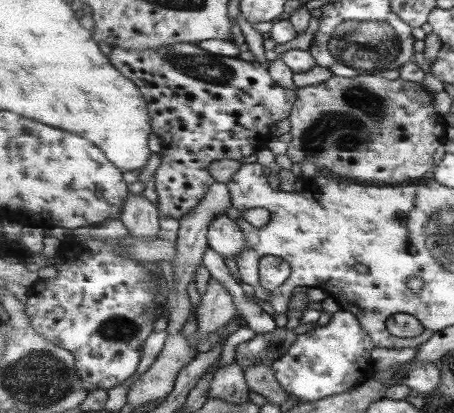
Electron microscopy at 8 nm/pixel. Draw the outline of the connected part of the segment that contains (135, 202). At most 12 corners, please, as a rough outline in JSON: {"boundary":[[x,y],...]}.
{"boundary":[[130,194],[123,220],[138,239],[161,230],[160,205]]}

